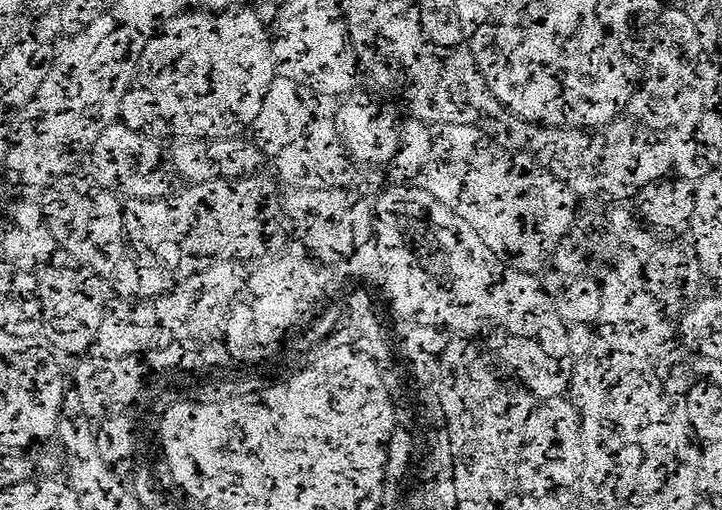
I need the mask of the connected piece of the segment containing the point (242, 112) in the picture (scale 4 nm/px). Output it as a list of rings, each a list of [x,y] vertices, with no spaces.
[[[247,6],[220,12],[196,11],[179,12],[156,29],[146,42],[136,63],[134,78],[120,103],[119,123],[130,126],[130,130],[157,138],[209,140],[247,133],[254,118],[258,118],[262,98],[266,98],[274,75],[269,25],[264,25],[259,14]]]

